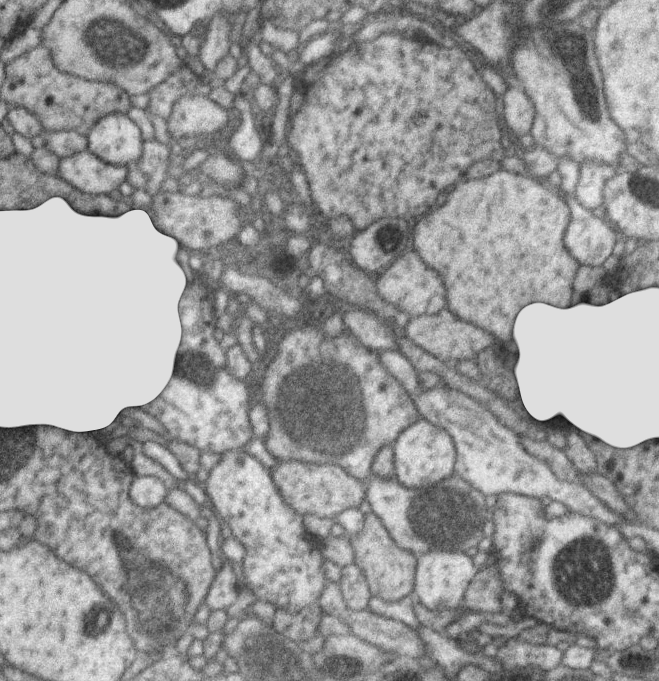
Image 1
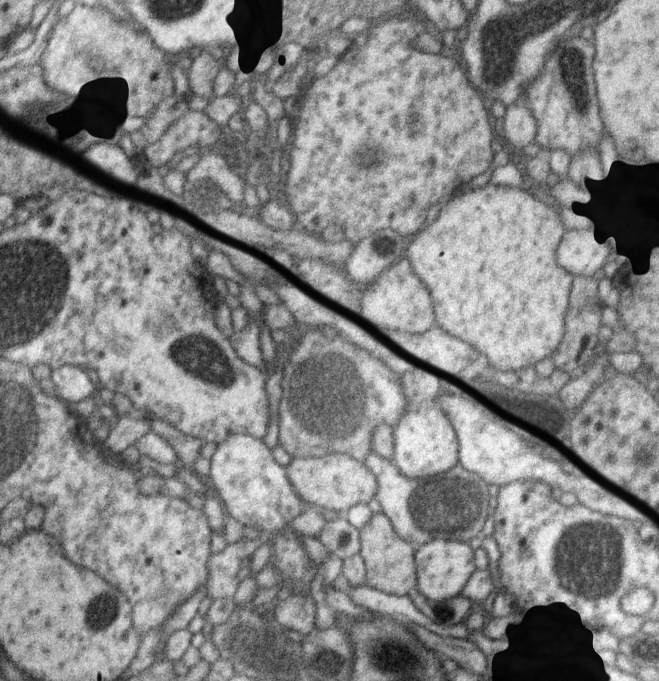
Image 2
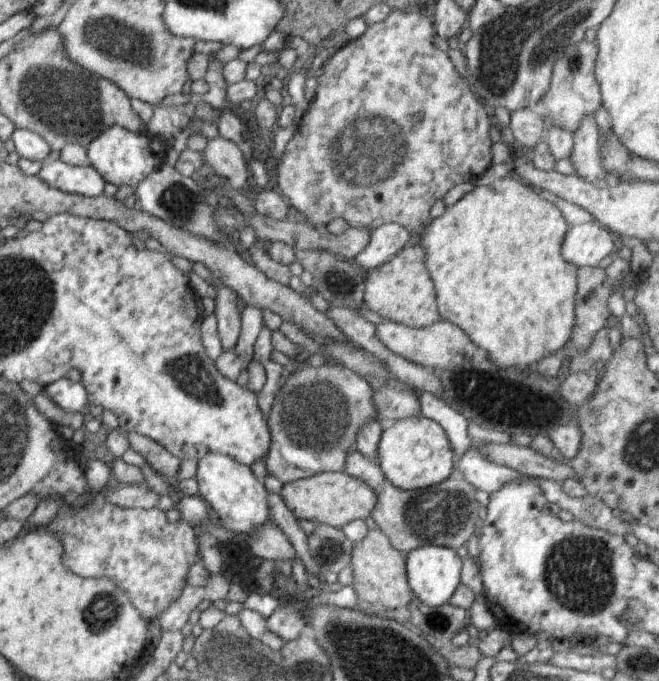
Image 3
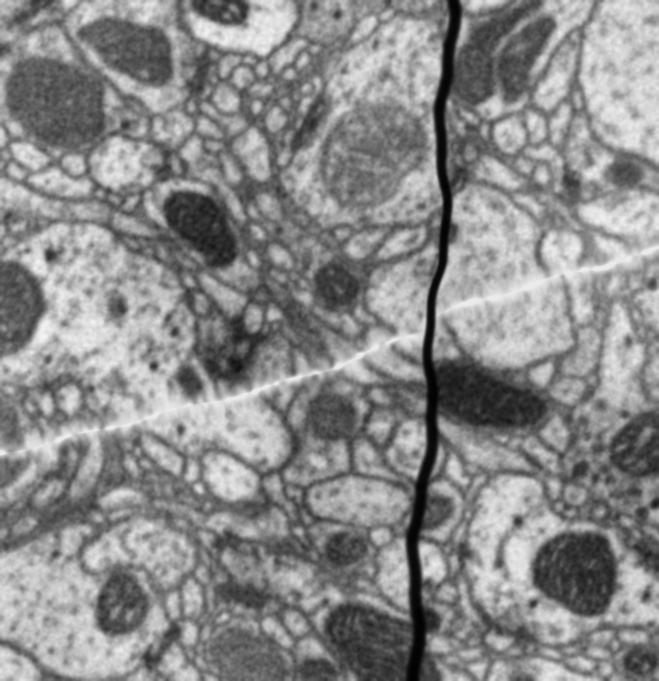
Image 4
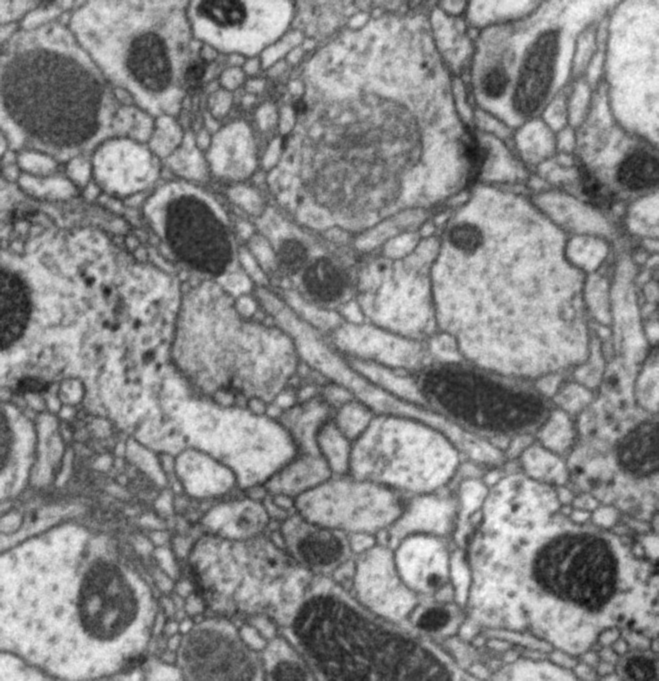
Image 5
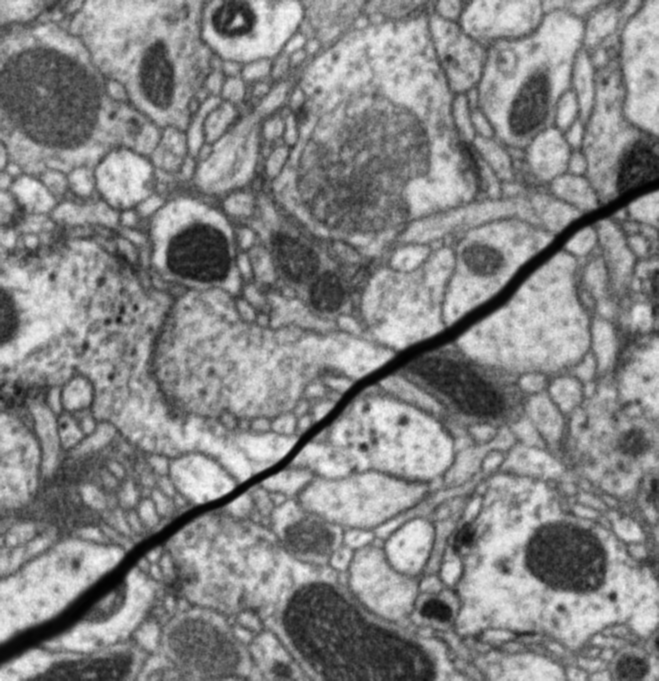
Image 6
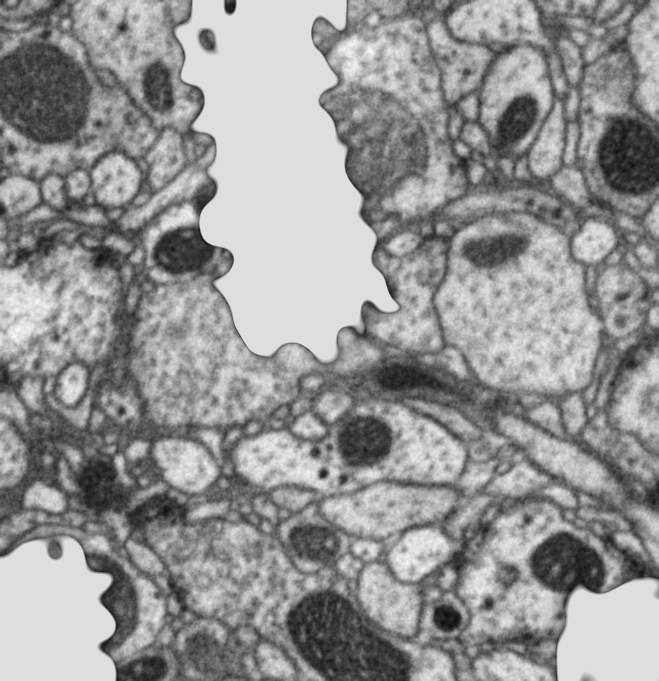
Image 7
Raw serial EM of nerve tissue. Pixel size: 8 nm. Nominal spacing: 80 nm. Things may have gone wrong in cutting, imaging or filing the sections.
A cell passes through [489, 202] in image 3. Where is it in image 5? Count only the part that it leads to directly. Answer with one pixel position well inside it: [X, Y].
[502, 285]

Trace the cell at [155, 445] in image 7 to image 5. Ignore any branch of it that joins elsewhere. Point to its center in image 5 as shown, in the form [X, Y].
[203, 477]

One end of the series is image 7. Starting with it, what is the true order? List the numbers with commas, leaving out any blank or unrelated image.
7, 6, 5, 4, 3, 2, 1

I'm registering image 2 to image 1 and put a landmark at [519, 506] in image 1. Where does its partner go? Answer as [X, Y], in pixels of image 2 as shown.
[526, 495]

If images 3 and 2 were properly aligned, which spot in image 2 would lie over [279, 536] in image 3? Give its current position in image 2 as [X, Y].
[287, 523]

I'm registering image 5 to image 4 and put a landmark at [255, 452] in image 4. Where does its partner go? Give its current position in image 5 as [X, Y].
[241, 454]

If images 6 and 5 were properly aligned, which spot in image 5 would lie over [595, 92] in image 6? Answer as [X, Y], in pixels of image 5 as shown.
[589, 83]

